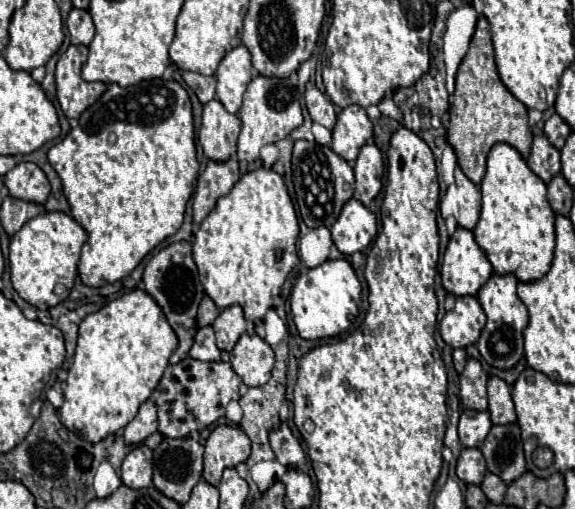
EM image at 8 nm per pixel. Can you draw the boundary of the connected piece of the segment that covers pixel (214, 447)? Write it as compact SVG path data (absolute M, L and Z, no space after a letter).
M218 425L208 441L204 453L204 473L202 479L214 487L220 485L222 471L236 467L250 457L250 439L242 433L240 427Z

